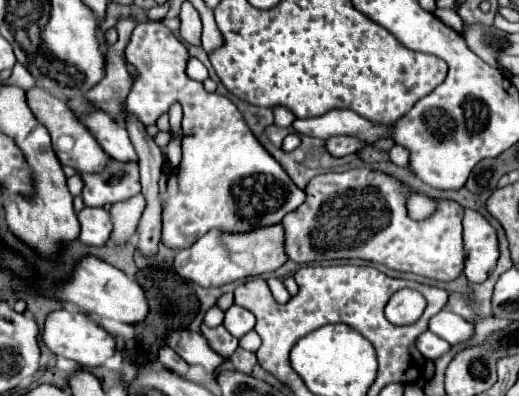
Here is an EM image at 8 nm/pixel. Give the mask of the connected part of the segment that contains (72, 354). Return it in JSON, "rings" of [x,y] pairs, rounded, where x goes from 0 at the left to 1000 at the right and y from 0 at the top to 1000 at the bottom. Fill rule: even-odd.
{"rings":[[[114,780],[114,785],[94,790],[91,816],[87,816],[87,836],[83,836],[83,861],[102,891],[118,891],[121,902],[145,912],[148,922],[171,927],[171,932],[198,922],[202,907],[225,896],[225,876],[222,876],[225,866],[202,826],[195,826],[187,811],[179,811],[164,790],[133,790],[129,780]]]}

